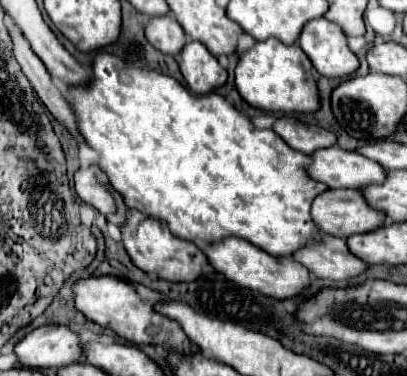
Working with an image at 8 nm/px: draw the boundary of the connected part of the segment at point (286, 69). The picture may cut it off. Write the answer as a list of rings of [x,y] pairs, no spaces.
[[[274,37],[256,41],[250,49],[240,53],[234,73],[238,93],[256,109],[276,113],[310,113],[318,109],[318,89],[312,73],[312,63],[296,43],[284,45]]]

